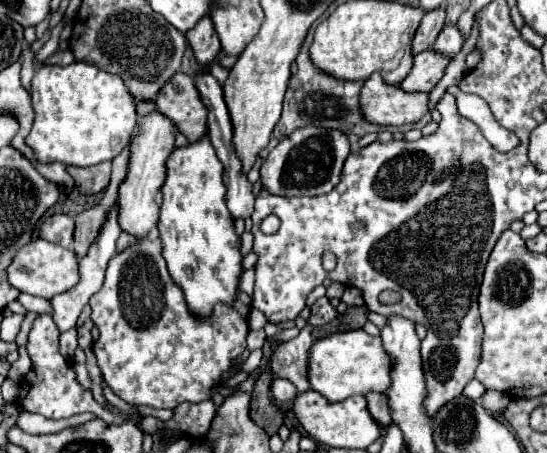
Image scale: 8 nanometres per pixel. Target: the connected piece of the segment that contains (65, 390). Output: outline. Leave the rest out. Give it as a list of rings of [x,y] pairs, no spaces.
[[[37,314],[37,318],[33,320],[27,350],[31,354],[31,368],[25,374],[25,402],[23,402],[23,382],[21,382],[21,394],[17,396],[17,404],[21,408],[25,408],[29,412],[37,412],[45,418],[69,418],[79,412],[93,412],[108,424],[121,424],[126,420],[103,408],[93,398],[93,394],[77,382],[73,362],[63,358],[59,352],[59,330],[49,314]]]

